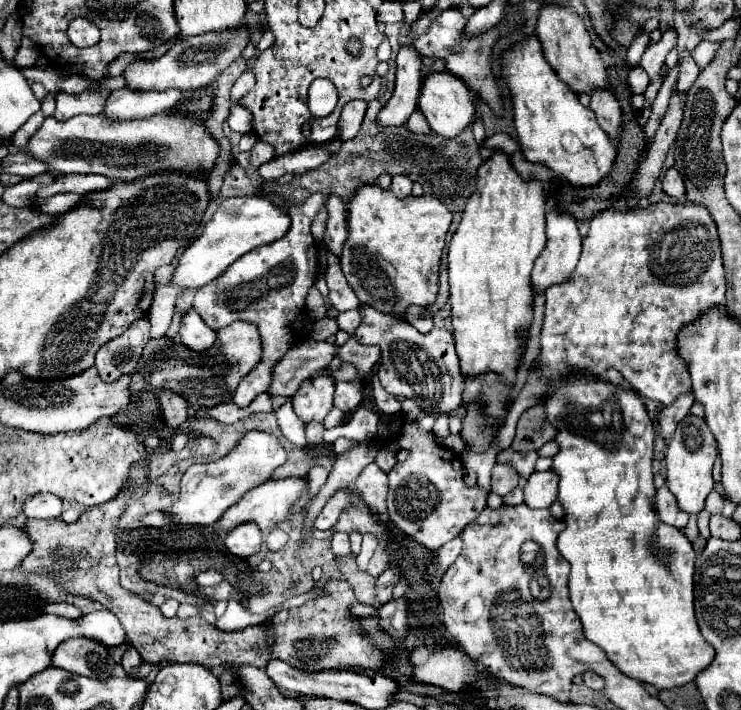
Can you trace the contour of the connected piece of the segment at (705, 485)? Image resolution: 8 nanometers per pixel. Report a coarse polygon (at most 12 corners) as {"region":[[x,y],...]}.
{"region":[[685,416],[667,446],[667,486],[689,514],[713,490],[717,442]]}

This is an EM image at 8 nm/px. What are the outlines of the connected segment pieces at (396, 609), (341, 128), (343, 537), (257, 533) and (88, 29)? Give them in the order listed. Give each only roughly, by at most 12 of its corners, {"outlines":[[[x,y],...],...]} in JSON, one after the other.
{"outlines":[[[407,598],[381,606],[381,628],[407,638]],[[345,104],[337,124],[341,142],[357,136],[367,104]],[[335,532],[331,540],[337,558],[351,554],[349,534]],[[255,522],[239,524],[225,534],[231,554],[249,558],[261,548]],[[85,18],[69,24],[69,40],[79,50],[97,44],[97,26]]]}

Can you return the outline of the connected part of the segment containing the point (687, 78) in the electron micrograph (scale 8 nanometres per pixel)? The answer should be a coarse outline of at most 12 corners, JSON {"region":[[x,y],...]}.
{"region":[[691,54],[679,58],[677,90],[687,92],[699,76]]}

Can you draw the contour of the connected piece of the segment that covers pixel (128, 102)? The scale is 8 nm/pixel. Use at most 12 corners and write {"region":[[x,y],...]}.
{"region":[[183,92],[109,94],[103,116],[143,120],[173,108]]}

